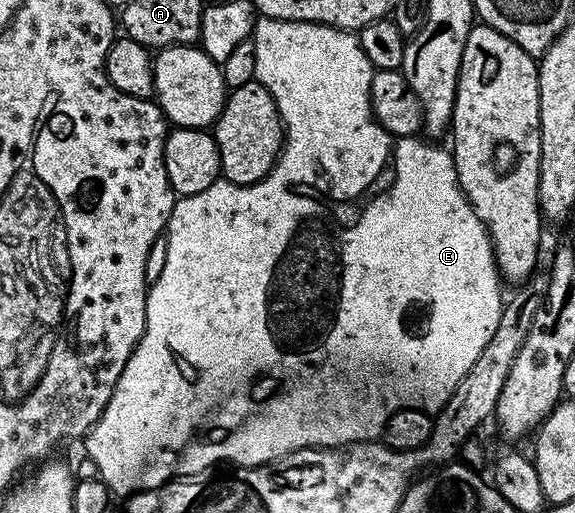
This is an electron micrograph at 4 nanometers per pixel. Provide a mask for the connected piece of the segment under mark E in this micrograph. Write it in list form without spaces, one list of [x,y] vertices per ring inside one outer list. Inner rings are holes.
[[[260,17],[255,23],[253,41],[257,52],[257,68],[255,76],[264,88],[273,96],[277,104],[277,112],[285,127],[283,149],[275,167],[269,171],[259,182],[251,186],[238,186],[227,179],[220,178],[212,186],[205,188],[205,192],[197,192],[193,196],[182,196],[176,201],[171,218],[167,222],[165,235],[168,242],[168,251],[165,253],[165,266],[155,282],[150,283],[147,292],[147,307],[145,308],[145,328],[141,340],[135,346],[135,351],[129,356],[117,384],[113,388],[111,399],[101,412],[86,435],[87,454],[95,465],[94,473],[103,479],[107,489],[112,495],[130,496],[136,490],[152,490],[172,480],[187,480],[192,476],[203,476],[206,470],[219,466],[222,462],[232,462],[235,468],[263,468],[268,464],[275,464],[278,458],[286,454],[295,454],[298,450],[310,451],[312,448],[347,448],[352,444],[367,444],[382,435],[385,424],[393,412],[405,408],[417,408],[428,412],[442,410],[444,404],[451,399],[451,393],[461,384],[461,380],[477,364],[477,356],[481,356],[482,346],[493,340],[493,332],[497,332],[497,324],[503,315],[505,294],[499,291],[501,275],[495,264],[495,251],[491,248],[491,237],[487,234],[487,227],[477,216],[471,202],[459,187],[459,177],[455,171],[455,159],[450,149],[442,150],[439,146],[430,146],[422,142],[422,137],[394,138],[380,122],[375,121],[375,113],[371,110],[371,76],[373,67],[369,57],[362,51],[358,37],[350,30],[339,30],[336,26],[322,26],[316,22],[282,22],[276,18]],[[307,214],[312,214],[311,222],[315,231],[307,230]]]

